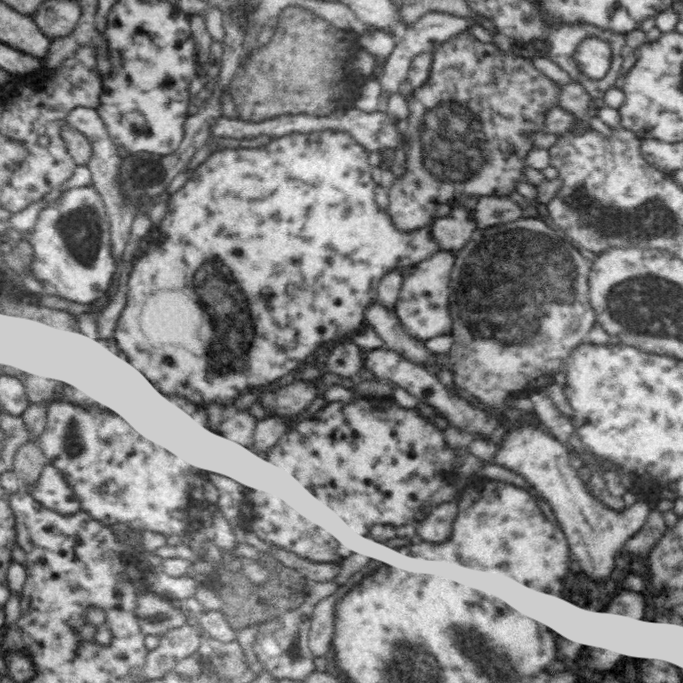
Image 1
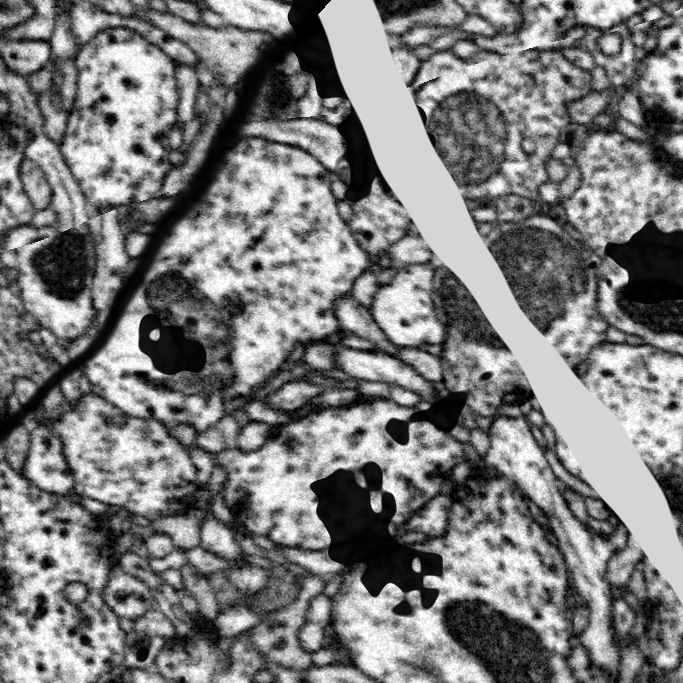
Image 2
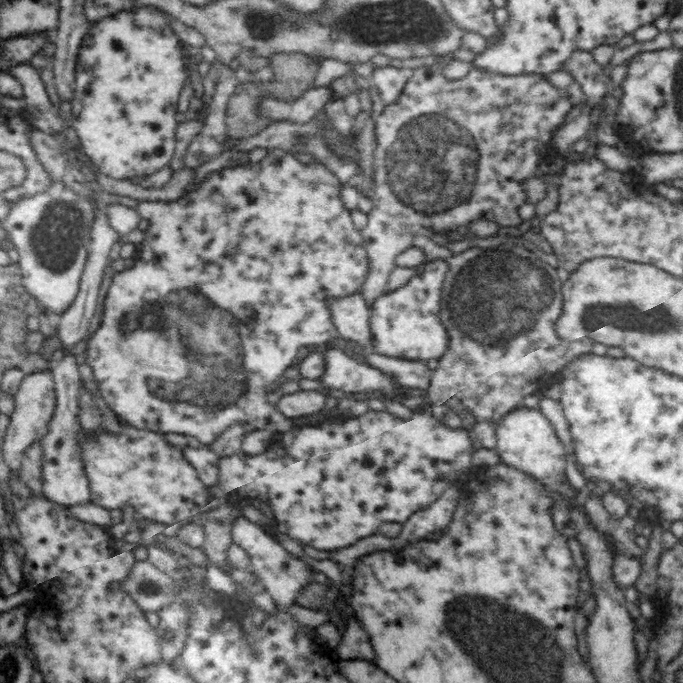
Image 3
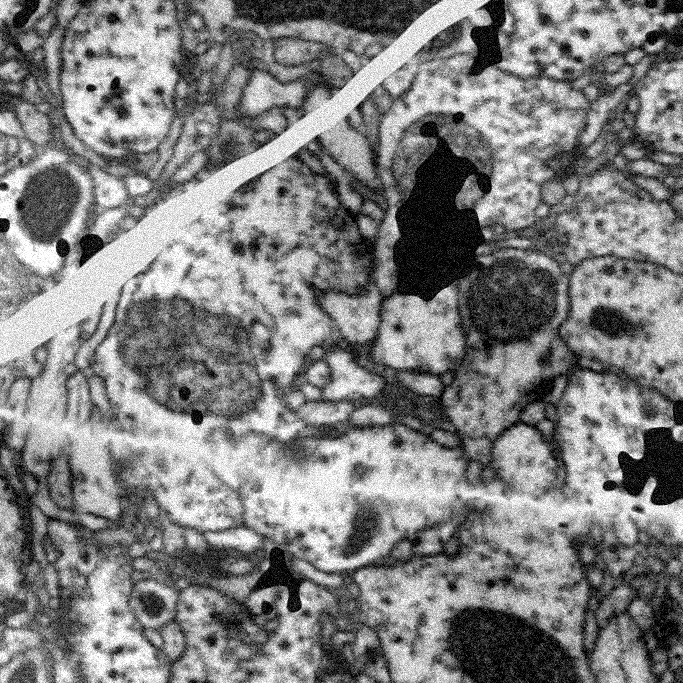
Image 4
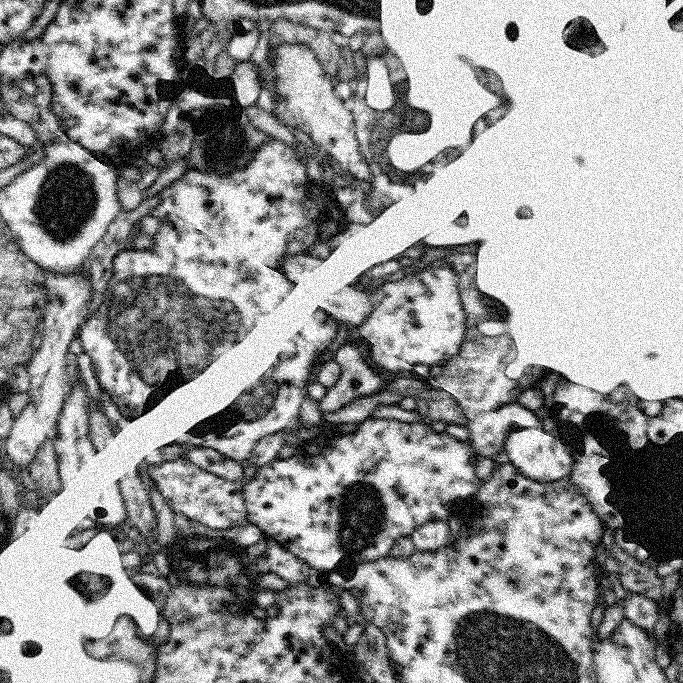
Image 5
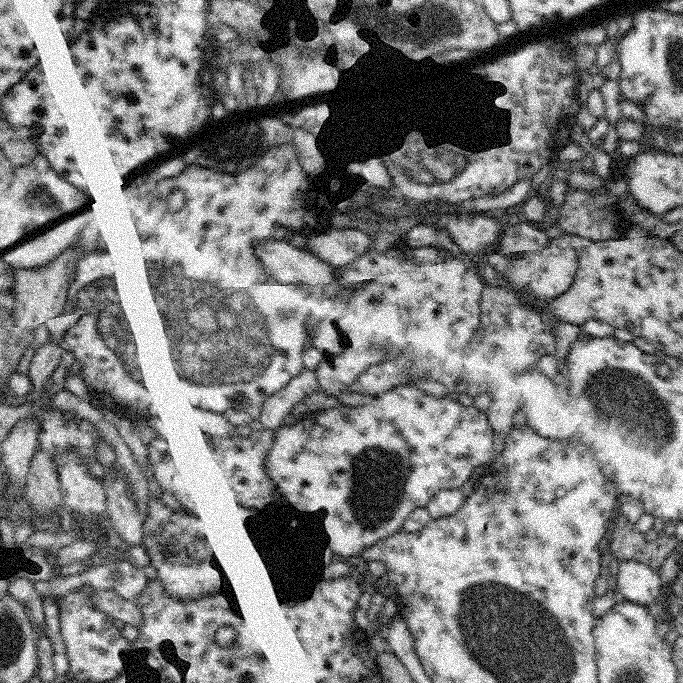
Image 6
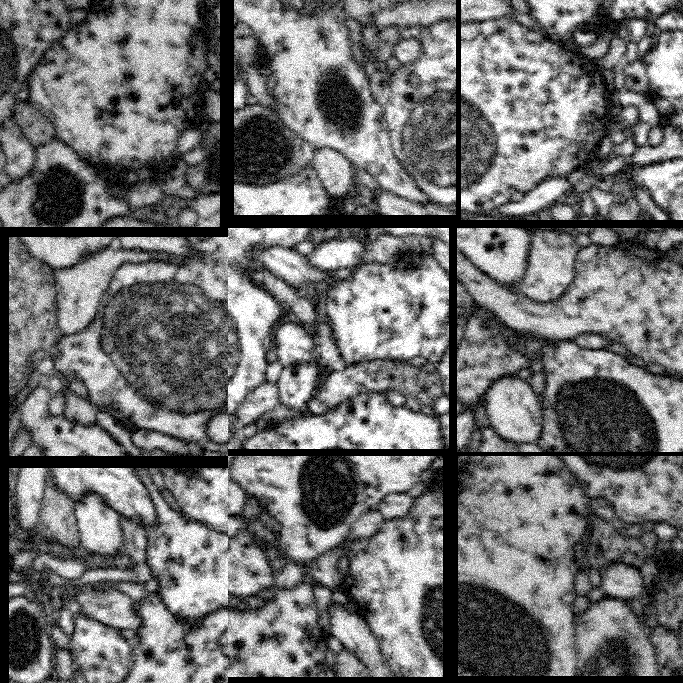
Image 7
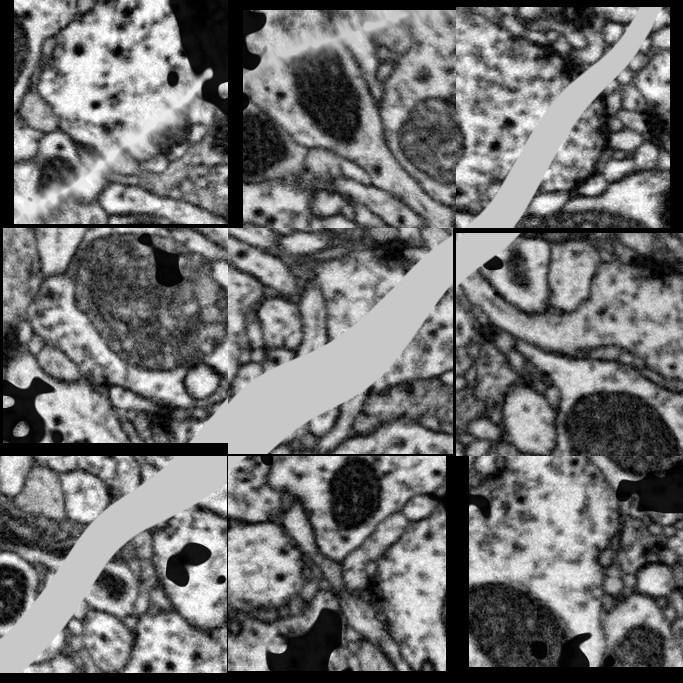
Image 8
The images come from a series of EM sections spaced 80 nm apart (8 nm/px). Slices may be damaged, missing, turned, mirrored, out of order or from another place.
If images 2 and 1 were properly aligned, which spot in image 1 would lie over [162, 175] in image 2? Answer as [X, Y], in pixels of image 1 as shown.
[186, 127]

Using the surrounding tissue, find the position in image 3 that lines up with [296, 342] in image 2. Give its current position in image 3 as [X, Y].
[300, 354]

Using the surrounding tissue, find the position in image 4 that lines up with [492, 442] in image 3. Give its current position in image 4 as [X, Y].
[488, 466]

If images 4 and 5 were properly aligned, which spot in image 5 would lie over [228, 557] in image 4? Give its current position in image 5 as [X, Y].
[224, 552]

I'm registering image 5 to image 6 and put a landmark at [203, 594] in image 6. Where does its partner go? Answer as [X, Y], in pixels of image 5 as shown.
[214, 598]

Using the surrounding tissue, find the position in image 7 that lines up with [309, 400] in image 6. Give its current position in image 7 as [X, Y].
[274, 409]

